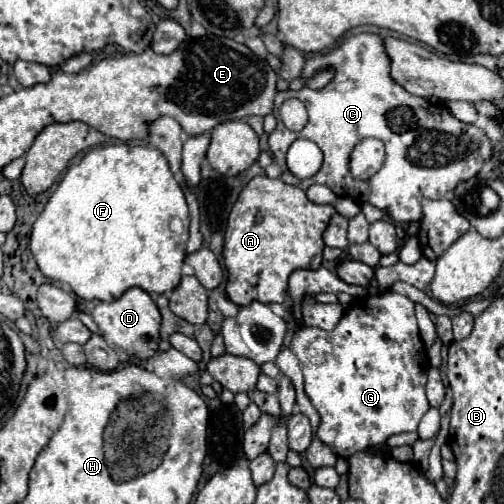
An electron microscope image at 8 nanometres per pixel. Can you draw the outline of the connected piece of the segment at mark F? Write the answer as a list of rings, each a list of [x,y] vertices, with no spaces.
[[[106,144],[106,146],[96,146],[92,150],[88,150],[82,160],[78,160],[76,164],[72,164],[64,178],[60,180],[58,188],[54,190],[52,198],[48,200],[44,212],[38,216],[38,220],[32,226],[32,236],[30,236],[30,250],[38,262],[38,268],[42,270],[44,276],[58,280],[58,282],[66,282],[72,286],[72,292],[82,298],[82,300],[102,300],[102,302],[112,302],[116,298],[120,298],[128,288],[142,288],[148,294],[156,292],[156,294],[164,294],[164,292],[172,292],[178,282],[180,282],[181,269],[186,258],[186,244],[189,239],[190,214],[184,192],[180,188],[180,184],[176,182],[174,174],[170,172],[168,160],[164,158],[164,154],[154,148],[154,146],[130,146],[130,144]]]

